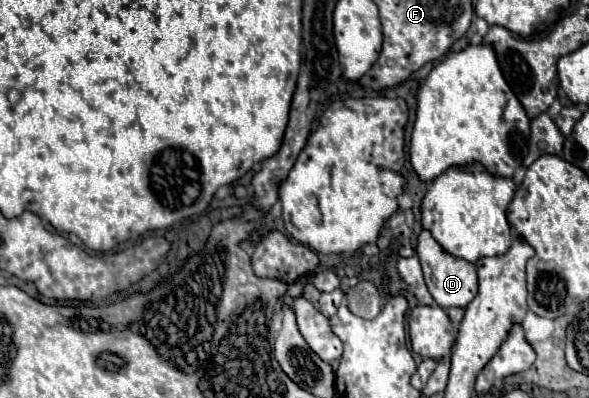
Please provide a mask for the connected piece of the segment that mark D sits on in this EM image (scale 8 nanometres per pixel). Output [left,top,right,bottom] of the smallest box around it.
[417,231,477,309]

